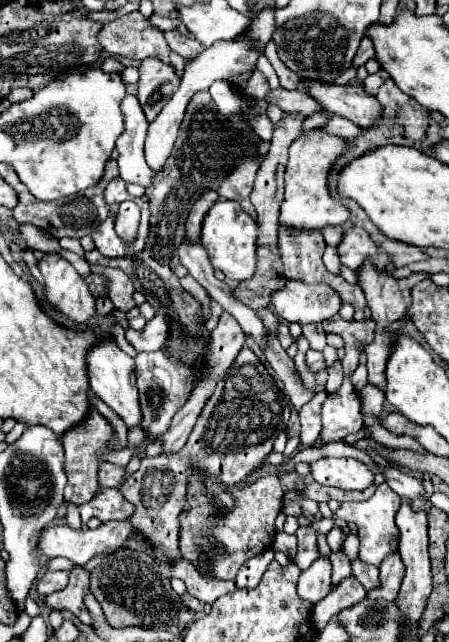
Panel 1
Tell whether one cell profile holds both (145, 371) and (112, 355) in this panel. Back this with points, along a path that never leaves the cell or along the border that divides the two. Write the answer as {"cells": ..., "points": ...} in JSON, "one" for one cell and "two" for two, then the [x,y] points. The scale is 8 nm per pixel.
{"cells":"two","points":[[135,359],[135,375],[137,378],[136,384],[137,389],[139,390],[140,408],[142,409],[143,414],[143,422],[141,426]]}

